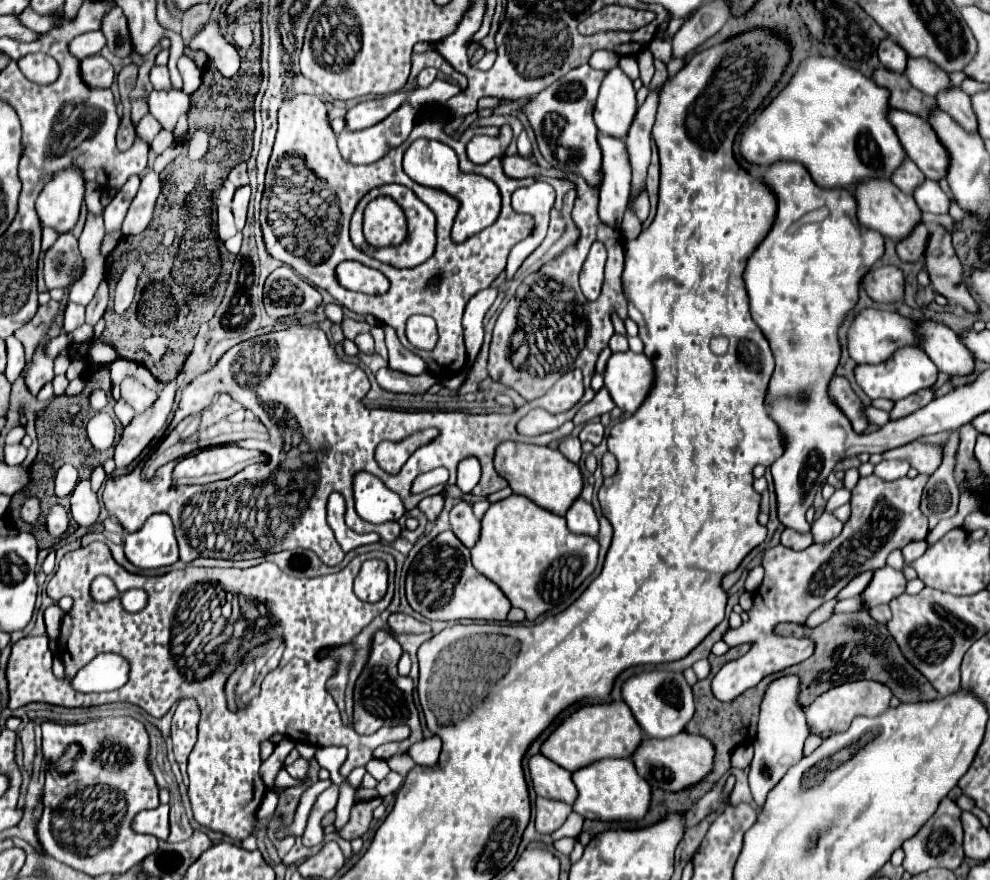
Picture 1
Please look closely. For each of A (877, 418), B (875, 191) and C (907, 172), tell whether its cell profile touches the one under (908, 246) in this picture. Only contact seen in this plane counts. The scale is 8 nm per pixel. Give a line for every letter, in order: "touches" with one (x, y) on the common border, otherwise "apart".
A: apart
B: touches (910, 234)
C: apart

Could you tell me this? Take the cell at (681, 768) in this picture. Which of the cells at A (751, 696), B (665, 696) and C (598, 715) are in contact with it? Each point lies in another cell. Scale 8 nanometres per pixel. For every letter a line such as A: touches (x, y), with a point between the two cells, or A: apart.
A: touches (711, 746)
B: touches (665, 737)
C: touches (637, 747)

